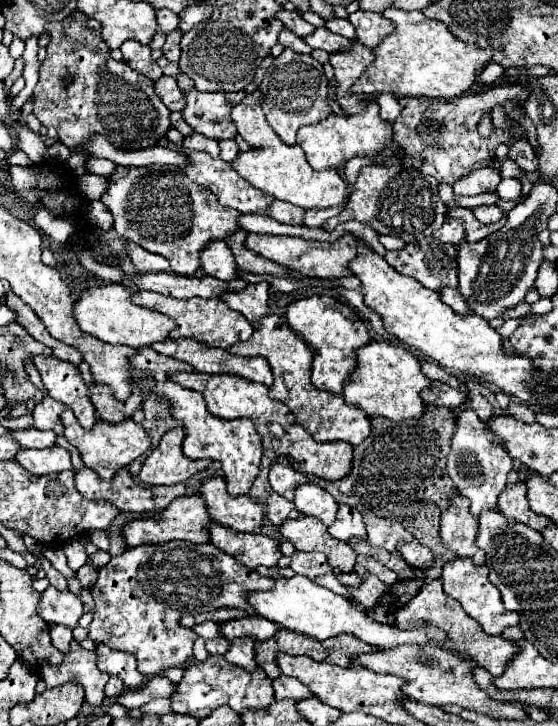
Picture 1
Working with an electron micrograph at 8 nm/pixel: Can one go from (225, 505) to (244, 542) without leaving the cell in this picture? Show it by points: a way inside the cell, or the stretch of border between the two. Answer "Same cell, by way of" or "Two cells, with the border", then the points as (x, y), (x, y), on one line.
Two cells, with the border (211, 521), (217, 522), (219, 525), (224, 525), (229, 529), (237, 530), (238, 532), (260, 533)

